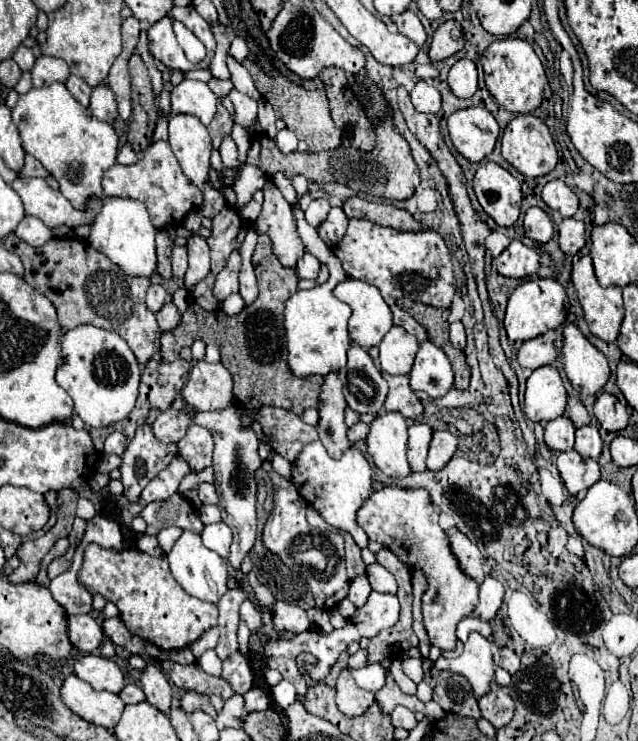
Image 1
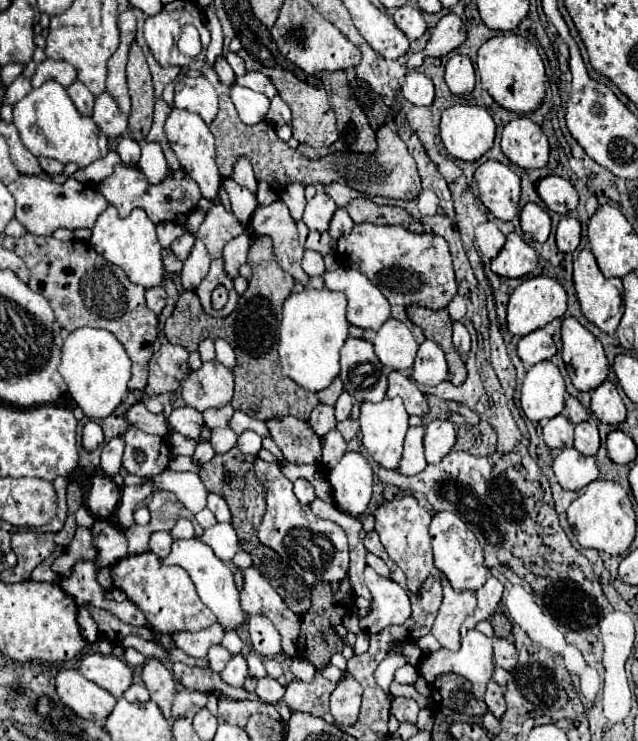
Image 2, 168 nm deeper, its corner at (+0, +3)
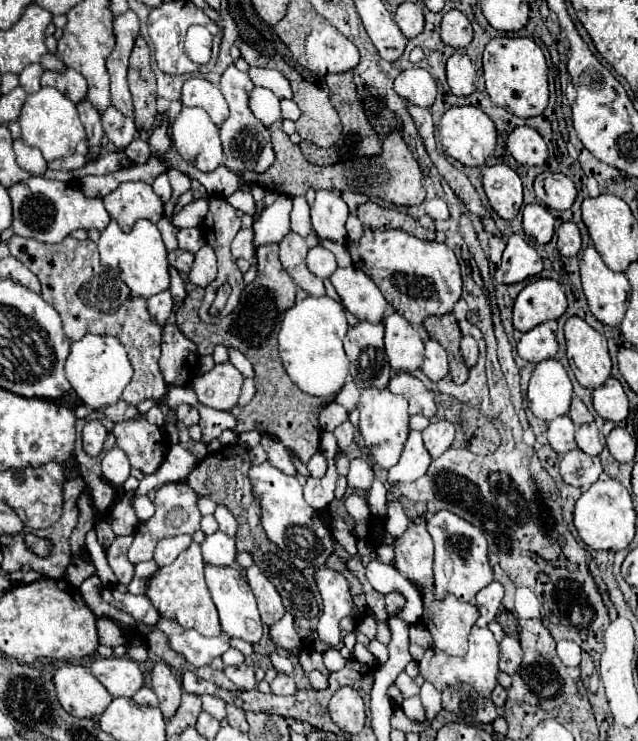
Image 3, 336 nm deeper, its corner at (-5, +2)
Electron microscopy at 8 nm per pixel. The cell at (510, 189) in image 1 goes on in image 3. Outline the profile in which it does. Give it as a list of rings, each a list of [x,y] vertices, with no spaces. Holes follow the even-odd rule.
[[[494,164],[484,168],[484,192],[490,206],[500,218],[512,220],[522,206],[522,182],[520,176],[506,164]]]

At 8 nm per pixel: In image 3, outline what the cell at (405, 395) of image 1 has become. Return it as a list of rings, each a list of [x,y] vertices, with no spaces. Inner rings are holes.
[[[400,372],[390,378],[388,390],[394,394],[402,394],[408,400],[410,414],[424,414],[432,418],[436,414],[434,394],[422,384],[422,380],[410,376],[408,372]]]

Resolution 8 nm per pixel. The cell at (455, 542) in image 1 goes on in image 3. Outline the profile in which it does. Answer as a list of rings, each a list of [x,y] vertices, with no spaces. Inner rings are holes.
[[[440,510],[426,520],[426,528],[434,540],[434,596],[442,600],[448,592],[460,602],[470,602],[484,586],[494,580],[488,564],[488,546],[482,530],[458,518],[450,510]]]

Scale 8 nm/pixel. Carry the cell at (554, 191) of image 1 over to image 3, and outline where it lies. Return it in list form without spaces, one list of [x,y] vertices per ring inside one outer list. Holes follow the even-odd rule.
[[[542,172],[534,180],[534,192],[552,210],[568,210],[576,200],[574,182],[560,172]]]

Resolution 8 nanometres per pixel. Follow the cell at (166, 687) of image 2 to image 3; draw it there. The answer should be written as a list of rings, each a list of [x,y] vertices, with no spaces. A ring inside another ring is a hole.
[[[158,662],[152,670],[152,690],[156,692],[160,700],[160,710],[164,714],[164,720],[170,720],[178,706],[180,706],[180,696],[182,696],[182,686],[172,668],[164,662]]]

